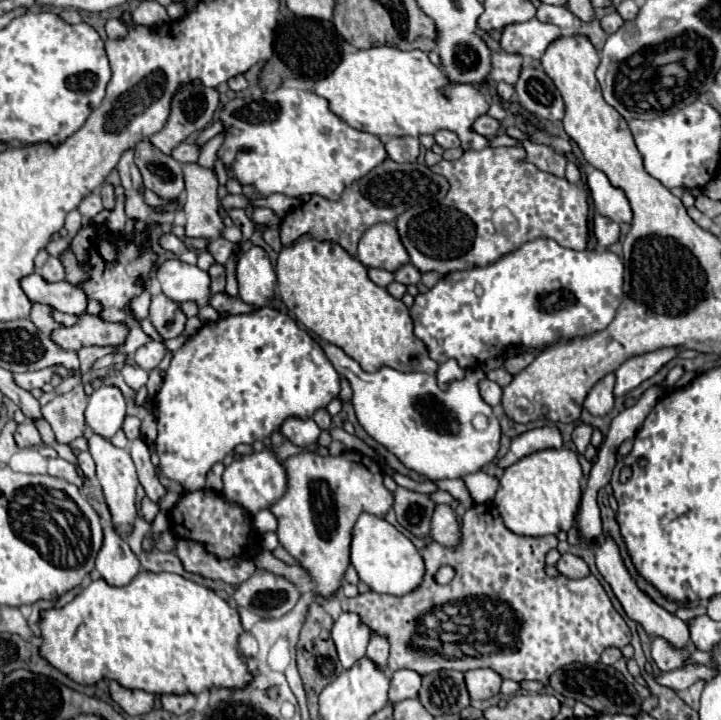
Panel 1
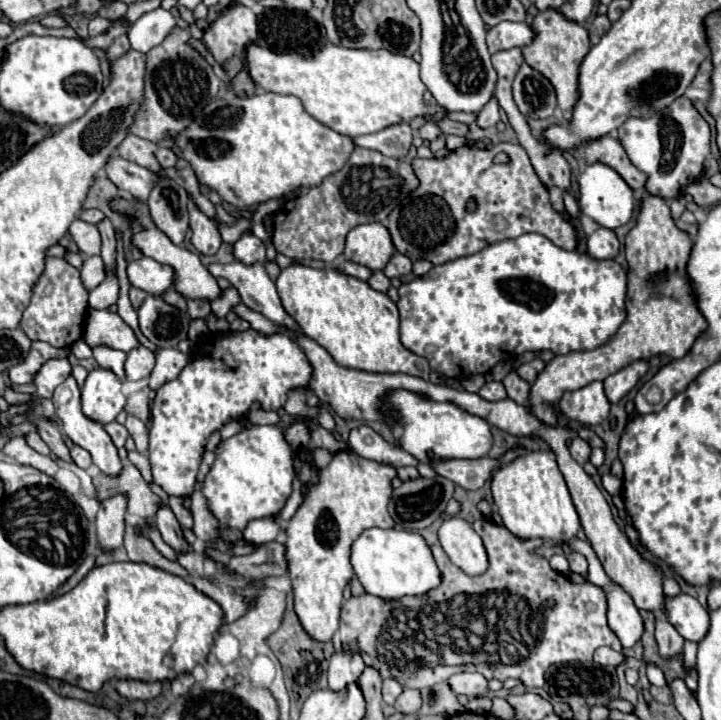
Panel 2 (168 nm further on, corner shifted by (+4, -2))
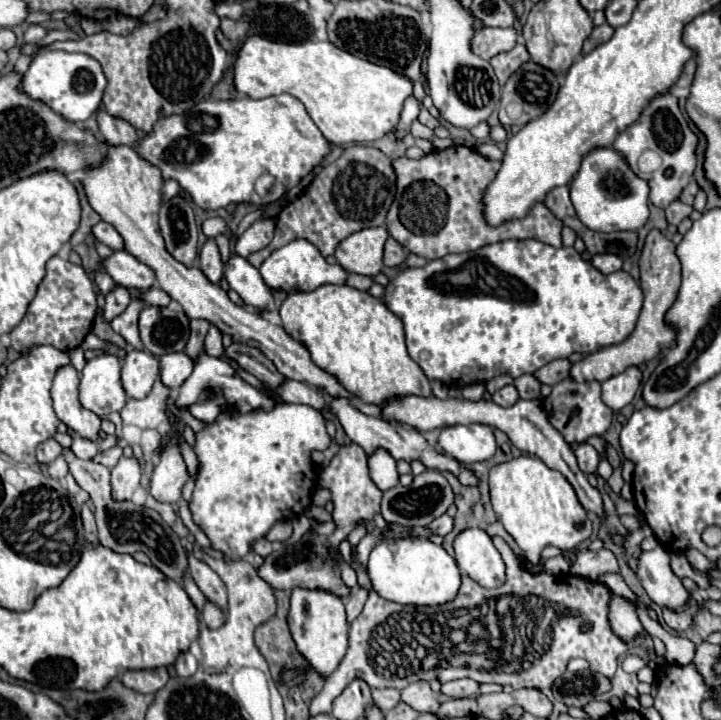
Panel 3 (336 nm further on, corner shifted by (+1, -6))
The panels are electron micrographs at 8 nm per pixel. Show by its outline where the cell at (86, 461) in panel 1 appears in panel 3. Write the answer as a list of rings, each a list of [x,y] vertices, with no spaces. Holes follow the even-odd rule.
[[[74,434],[74,436],[72,436],[72,446],[70,446],[70,450],[72,450],[78,458],[82,458],[82,460],[90,460],[90,458],[98,452],[98,442],[86,440],[86,438]]]

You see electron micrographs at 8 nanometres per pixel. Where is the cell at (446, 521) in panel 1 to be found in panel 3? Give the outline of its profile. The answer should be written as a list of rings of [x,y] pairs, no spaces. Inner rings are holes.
[[[470,528],[454,540],[456,562],[460,570],[484,588],[498,588],[506,582],[506,568],[492,538],[480,530]]]

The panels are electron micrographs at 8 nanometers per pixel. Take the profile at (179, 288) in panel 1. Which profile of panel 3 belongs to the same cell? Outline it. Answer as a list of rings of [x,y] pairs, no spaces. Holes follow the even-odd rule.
[[[116,250],[102,260],[102,268],[126,288],[150,288],[154,284],[154,272],[126,250]]]

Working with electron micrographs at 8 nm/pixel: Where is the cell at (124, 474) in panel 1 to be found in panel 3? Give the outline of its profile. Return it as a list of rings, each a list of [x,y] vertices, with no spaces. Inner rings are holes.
[[[66,364],[58,368],[52,382],[52,400],[54,400],[54,412],[56,416],[74,432],[78,432],[84,438],[98,440],[100,430],[100,418],[82,408],[78,400],[78,372],[72,364]]]

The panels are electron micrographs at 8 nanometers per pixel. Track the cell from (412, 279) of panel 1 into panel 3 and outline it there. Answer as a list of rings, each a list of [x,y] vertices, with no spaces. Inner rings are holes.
[[[388,236],[386,244],[384,244],[384,264],[386,266],[402,266],[404,258],[406,258],[404,248],[392,236]]]

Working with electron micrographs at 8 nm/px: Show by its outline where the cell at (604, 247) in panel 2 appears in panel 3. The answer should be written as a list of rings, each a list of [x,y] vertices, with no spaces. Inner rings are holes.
[[[596,254],[592,258],[594,268],[598,268],[602,274],[612,274],[622,268],[622,260],[616,254]]]

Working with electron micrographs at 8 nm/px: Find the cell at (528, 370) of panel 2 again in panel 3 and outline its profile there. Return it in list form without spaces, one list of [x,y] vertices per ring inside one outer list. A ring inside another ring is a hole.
[[[552,360],[550,364],[546,364],[544,368],[540,368],[534,376],[542,382],[542,384],[558,384],[558,382],[562,382],[564,378],[568,378],[570,376],[570,368],[572,368],[572,364],[570,364],[570,360]]]

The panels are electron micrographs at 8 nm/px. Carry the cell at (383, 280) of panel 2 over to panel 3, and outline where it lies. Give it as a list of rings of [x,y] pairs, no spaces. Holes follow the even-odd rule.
[[[350,274],[350,276],[346,278],[344,284],[352,286],[352,288],[356,288],[356,290],[368,290],[370,284],[372,284],[372,278],[368,278],[368,276],[360,276],[360,274]]]

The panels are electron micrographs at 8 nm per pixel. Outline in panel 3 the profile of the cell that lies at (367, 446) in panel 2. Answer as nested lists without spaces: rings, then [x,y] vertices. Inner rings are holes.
[[[342,396],[330,398],[330,402],[328,402],[326,406],[328,406],[330,414],[334,414],[334,416],[340,420],[340,424],[342,424],[342,428],[346,430],[348,438],[350,438],[352,442],[360,444],[360,446],[366,450],[366,454],[370,454],[370,452],[374,452],[376,448],[382,446],[382,448],[386,448],[396,460],[400,460],[400,458],[404,458],[404,460],[408,460],[408,462],[412,462],[412,460],[422,460],[422,462],[426,464],[426,468],[432,468],[432,470],[436,468],[436,470],[450,470],[450,472],[454,472],[454,474],[460,478],[462,484],[472,486],[472,484],[478,482],[476,476],[474,476],[470,470],[466,470],[466,468],[460,466],[458,460],[454,460],[454,458],[450,458],[450,456],[446,456],[446,454],[442,454],[442,452],[436,452],[434,446],[432,446],[420,432],[402,428],[402,426],[392,424],[392,422],[386,422],[386,420],[382,420],[382,418],[366,416],[366,414],[362,414],[362,412],[354,406],[354,402],[352,402],[350,398],[342,398]]]

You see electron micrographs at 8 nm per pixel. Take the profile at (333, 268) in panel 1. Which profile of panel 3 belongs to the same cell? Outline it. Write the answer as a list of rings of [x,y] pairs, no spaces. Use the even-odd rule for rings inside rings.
[[[326,284],[316,288],[314,292],[304,294],[288,294],[280,306],[280,318],[284,330],[300,342],[308,352],[310,358],[318,368],[332,374],[352,396],[360,398],[366,404],[384,406],[392,398],[404,396],[432,396],[430,382],[420,370],[420,366],[408,356],[406,342],[404,342],[404,328],[398,316],[394,316],[386,304],[368,292],[350,288],[350,286],[334,286]]]

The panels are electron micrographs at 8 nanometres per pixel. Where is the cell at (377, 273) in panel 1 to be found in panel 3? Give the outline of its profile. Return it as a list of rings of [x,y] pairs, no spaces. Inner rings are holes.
[[[292,240],[290,244],[274,250],[260,266],[262,280],[266,280],[266,286],[274,290],[282,290],[286,294],[290,292],[312,292],[314,288],[320,288],[324,284],[344,284],[346,280],[346,270],[338,264],[328,264],[324,256],[318,252],[314,244],[308,240]]]

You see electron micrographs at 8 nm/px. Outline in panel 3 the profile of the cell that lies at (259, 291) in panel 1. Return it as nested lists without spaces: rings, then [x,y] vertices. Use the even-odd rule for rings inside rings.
[[[260,218],[260,220],[256,220],[242,236],[238,236],[234,252],[238,256],[246,258],[248,254],[252,254],[252,252],[268,246],[270,240],[272,240],[272,236],[274,236],[274,228],[276,228],[274,218]]]

